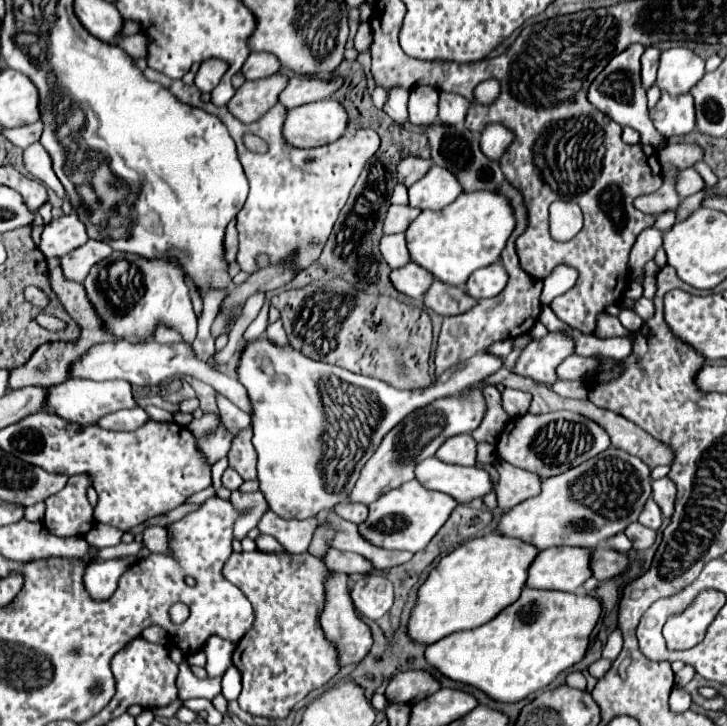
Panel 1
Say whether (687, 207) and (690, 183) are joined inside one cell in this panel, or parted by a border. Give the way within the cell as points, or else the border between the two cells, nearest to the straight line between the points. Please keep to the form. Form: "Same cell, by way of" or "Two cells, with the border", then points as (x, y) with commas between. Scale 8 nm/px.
Two cells, with the border (682, 200), (688, 198), (689, 196), (692, 196), (693, 194), (696, 194), (697, 192), (700, 192), (701, 190), (707, 187)

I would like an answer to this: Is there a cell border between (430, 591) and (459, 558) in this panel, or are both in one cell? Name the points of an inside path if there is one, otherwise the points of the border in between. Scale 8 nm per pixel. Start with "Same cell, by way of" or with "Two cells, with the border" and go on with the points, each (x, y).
Same cell, by way of (435, 585), (448, 568)

